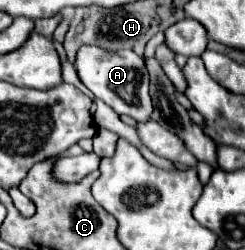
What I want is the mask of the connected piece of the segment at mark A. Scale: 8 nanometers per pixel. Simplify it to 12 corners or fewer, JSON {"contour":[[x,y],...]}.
{"contour":[[81,46],[81,82],[119,116],[149,120],[145,60]]}

